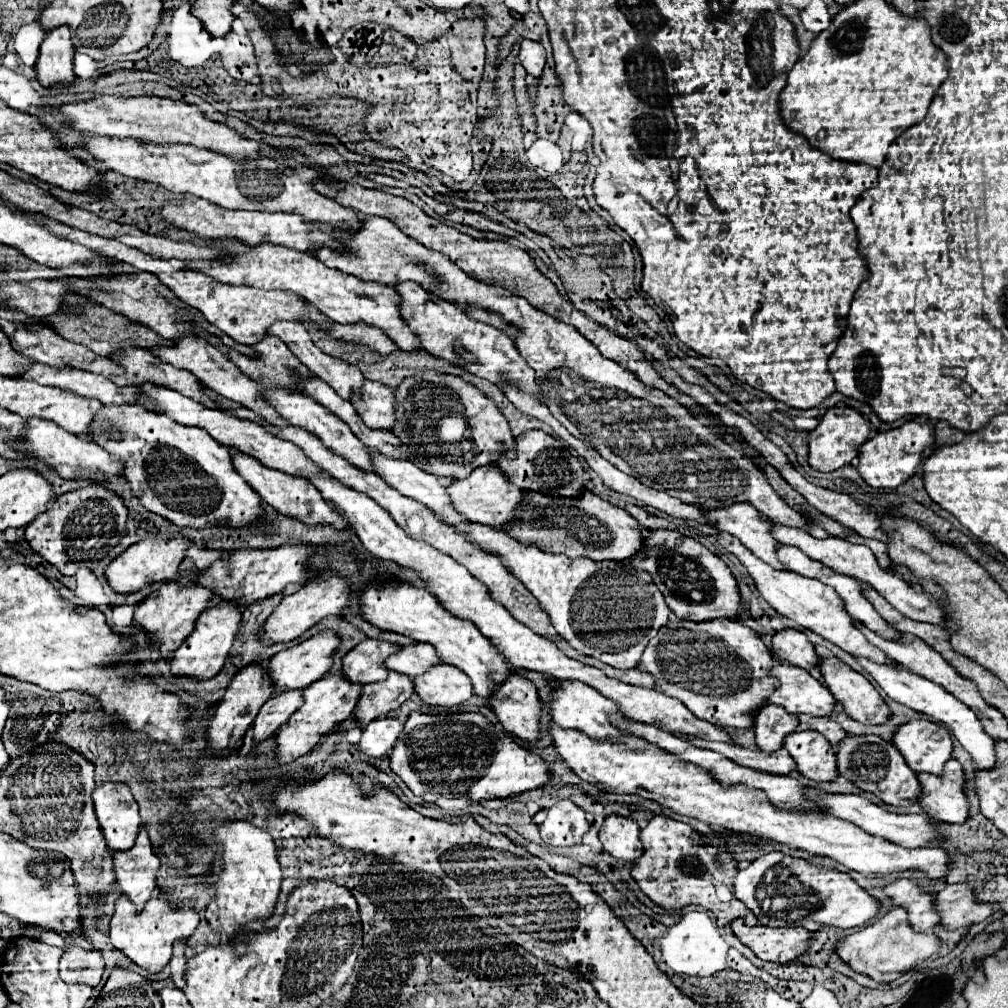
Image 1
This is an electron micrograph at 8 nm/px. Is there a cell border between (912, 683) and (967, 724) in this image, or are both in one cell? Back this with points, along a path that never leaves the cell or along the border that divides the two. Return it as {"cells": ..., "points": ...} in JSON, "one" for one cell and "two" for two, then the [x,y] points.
{"cells":"one","points":[[941,704]]}

